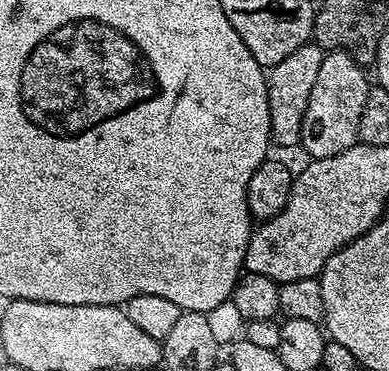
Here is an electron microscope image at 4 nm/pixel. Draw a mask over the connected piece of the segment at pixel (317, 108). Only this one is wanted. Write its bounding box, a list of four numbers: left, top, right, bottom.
[299,51,371,160]

